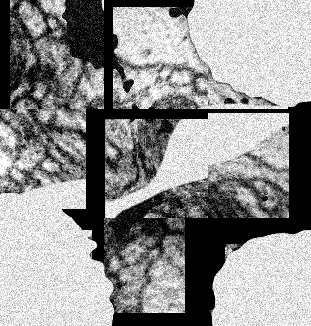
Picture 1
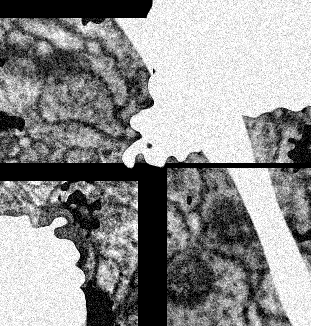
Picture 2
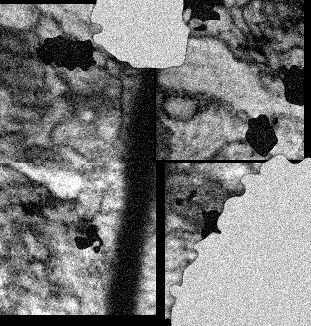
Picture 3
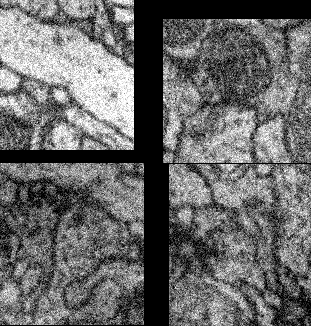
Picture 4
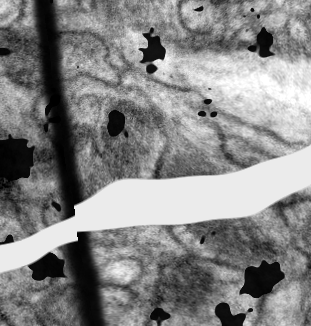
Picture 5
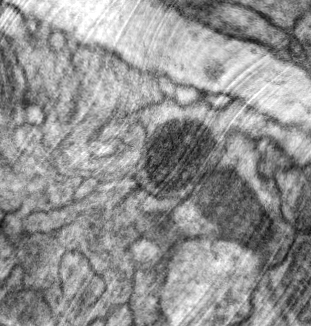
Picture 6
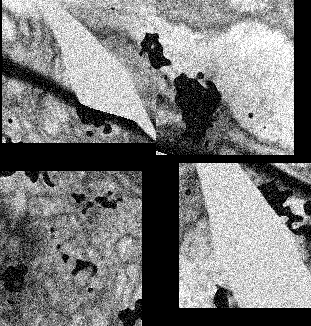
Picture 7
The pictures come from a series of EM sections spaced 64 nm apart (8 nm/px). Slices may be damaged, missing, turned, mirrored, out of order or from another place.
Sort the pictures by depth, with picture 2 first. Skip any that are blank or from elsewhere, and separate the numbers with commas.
2, 5, 4, 7, 6, 1, 3

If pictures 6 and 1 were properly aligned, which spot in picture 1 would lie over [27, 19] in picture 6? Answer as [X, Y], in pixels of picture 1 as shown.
[45, 13]

